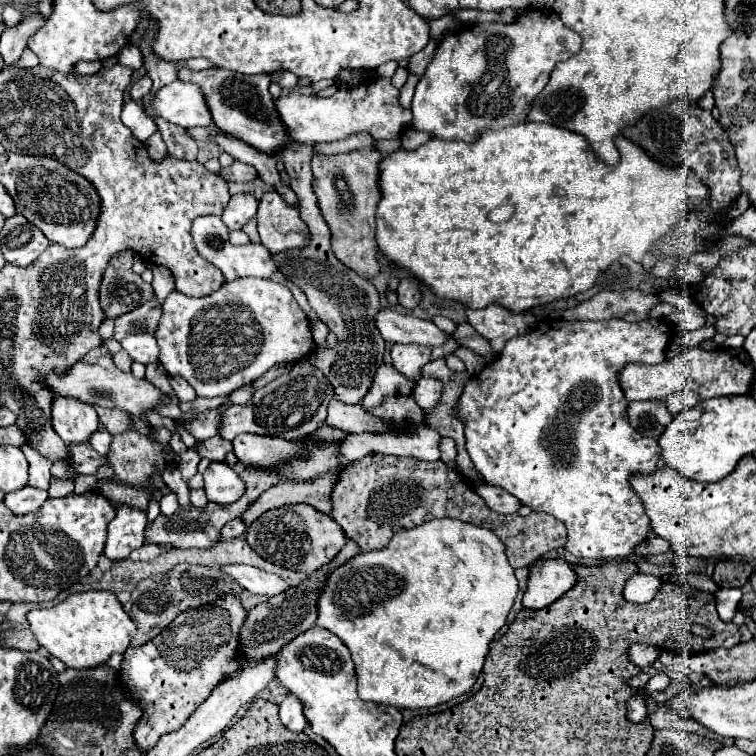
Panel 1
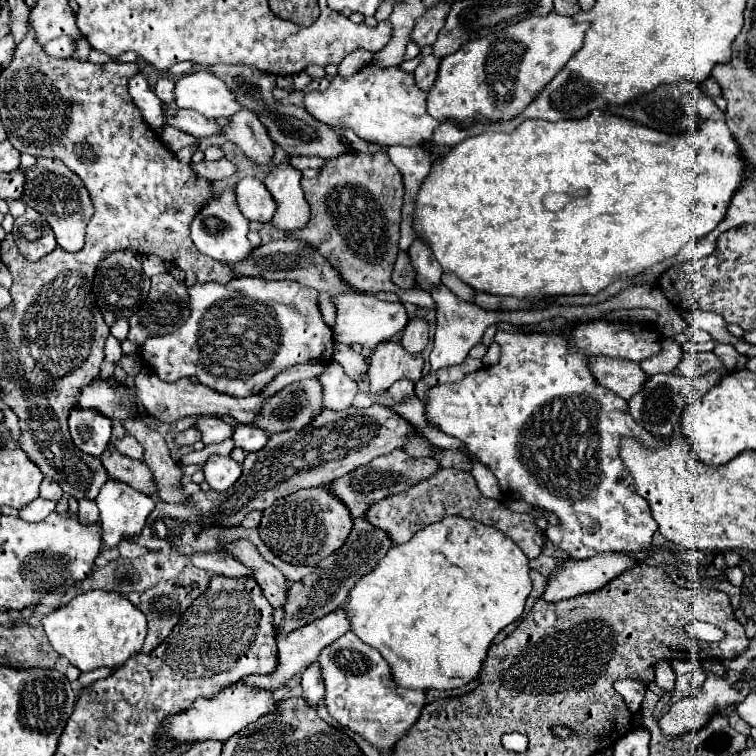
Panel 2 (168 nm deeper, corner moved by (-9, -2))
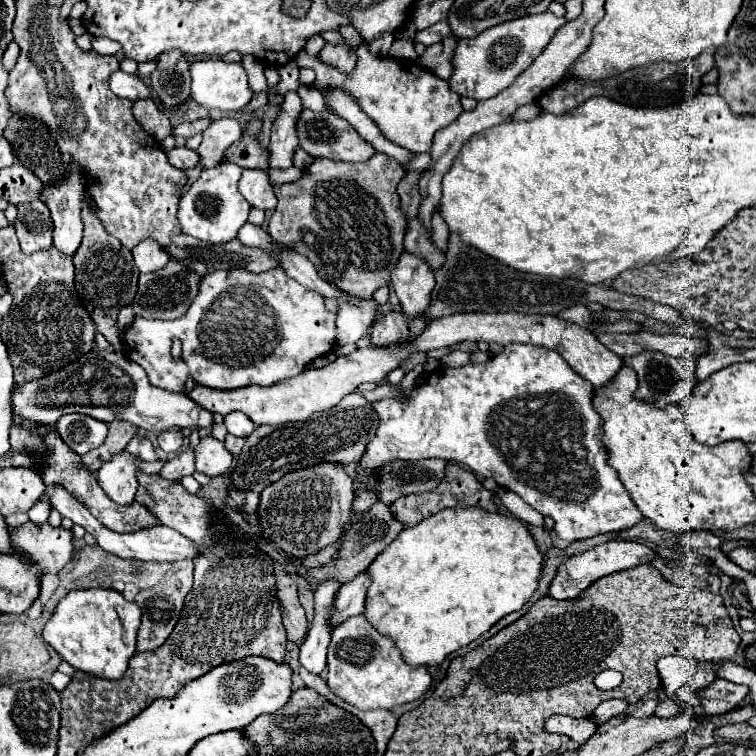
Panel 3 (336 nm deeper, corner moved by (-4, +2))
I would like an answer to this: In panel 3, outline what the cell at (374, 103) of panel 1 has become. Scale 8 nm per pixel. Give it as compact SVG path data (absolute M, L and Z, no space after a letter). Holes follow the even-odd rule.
M366 43L360 45L356 55L358 65L350 75L344 75L334 67L324 65L317 57L308 55L304 49L294 60L298 66L310 66L316 71L316 81L312 87L316 87L318 91L322 91L324 87L342 87L352 97L356 97L360 107L376 121L386 139L410 149L412 153L428 153L436 131L456 121L458 115L464 111L460 105L460 95L454 95L454 91L450 91L450 83L422 69L416 61L374 57L368 51Z

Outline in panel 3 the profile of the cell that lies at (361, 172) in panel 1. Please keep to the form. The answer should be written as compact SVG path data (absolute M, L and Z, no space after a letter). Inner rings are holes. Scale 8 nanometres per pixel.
M376 153L366 163L314 159L298 181L274 187L278 205L268 233L306 255L326 283L370 299L378 287L390 283L390 273L404 251L406 217L396 193L404 175L404 167L386 153Z

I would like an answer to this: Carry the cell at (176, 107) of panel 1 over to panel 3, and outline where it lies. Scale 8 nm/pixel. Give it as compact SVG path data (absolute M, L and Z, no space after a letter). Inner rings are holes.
M222 59L196 61L192 71L192 99L208 109L238 111L252 99L248 73L242 63L226 63Z

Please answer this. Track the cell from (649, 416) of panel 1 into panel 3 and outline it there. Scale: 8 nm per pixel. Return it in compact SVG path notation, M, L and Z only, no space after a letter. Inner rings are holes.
M640 351L638 355L632 355L624 361L630 365L638 375L638 399L650 399L658 403L658 407L666 407L668 403L682 403L698 383L696 379L696 361L688 359L676 359L670 355L662 355L658 351Z

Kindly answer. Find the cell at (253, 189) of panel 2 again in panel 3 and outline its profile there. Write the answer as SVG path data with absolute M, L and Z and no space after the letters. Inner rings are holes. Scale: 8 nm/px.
M244 169L238 189L252 207L258 207L264 211L276 207L276 195L274 195L272 183L268 179L268 171Z

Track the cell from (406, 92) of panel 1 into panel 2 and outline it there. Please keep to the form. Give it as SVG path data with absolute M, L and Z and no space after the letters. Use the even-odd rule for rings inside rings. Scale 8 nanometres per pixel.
M429 55L429 57L425 57L425 59L419 63L419 67L415 69L415 85L417 85L419 89L423 89L423 91L429 91L429 89L431 89L431 85L433 85L435 79L437 79L439 63L441 63L441 59L437 59L435 55Z

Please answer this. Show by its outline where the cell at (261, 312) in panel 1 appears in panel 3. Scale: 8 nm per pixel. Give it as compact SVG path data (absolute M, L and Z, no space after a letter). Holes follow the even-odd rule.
M280 267L262 273L252 273L246 269L226 269L214 271L202 279L200 293L188 307L186 315L182 315L180 319L146 321L144 317L136 317L134 323L124 331L124 349L128 359L144 367L154 387L184 391L186 379L192 377L198 385L204 387L238 389L248 387L252 383L258 385L280 383L282 379L300 375L312 359L322 357L334 349L336 345L334 323L336 313L326 309L324 297L290 279ZM174 337L182 341L182 355L178 359L172 357L170 353Z

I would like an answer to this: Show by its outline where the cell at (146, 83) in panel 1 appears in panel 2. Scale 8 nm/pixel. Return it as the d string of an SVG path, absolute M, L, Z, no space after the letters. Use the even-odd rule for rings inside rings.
M159 79L155 83L153 91L161 101L171 101L173 99L173 81L171 79Z

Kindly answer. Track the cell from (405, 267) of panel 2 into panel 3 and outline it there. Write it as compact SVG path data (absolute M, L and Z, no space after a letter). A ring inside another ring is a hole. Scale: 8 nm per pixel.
M407 172L397 187L397 193L401 199L401 207L406 219L415 217L420 206L418 181L423 172Z

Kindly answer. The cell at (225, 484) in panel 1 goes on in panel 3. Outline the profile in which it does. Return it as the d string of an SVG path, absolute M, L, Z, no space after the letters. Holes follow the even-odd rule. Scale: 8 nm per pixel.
M202 435L200 443L194 447L196 471L206 473L208 477L218 477L230 469L232 455L226 451L224 443L212 435Z

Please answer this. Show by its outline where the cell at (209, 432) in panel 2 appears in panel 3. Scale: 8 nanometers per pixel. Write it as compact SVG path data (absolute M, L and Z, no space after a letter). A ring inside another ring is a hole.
M88 351L74 363L44 375L42 379L30 379L30 383L14 385L12 391L12 417L20 417L32 423L54 425L58 417L66 413L84 413L98 421L110 423L124 419L146 431L166 431L182 427L212 427L212 413L194 403L186 393L166 391L150 385L146 371L132 359L118 359L116 351Z

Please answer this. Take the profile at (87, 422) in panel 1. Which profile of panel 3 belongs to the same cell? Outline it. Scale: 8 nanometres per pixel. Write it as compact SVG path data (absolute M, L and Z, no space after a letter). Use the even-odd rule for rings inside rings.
M62 415L56 423L56 431L60 433L62 441L78 455L88 453L104 443L108 427L98 419L90 419L88 415Z

